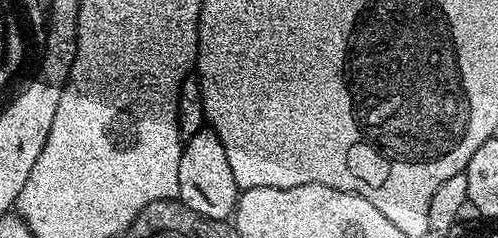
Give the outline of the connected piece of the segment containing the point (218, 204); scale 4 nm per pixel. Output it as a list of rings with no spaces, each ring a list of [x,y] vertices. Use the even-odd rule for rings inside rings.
[[[209,127],[196,131],[196,135],[185,138],[180,155],[180,191],[177,200],[188,206],[196,215],[204,215],[213,221],[233,218],[238,205],[240,190],[232,175],[232,166],[228,164],[228,155],[220,135]]]

